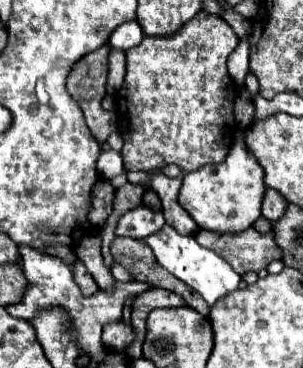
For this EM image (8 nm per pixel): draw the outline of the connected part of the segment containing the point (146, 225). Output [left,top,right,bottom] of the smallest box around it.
[116,205,164,239]

